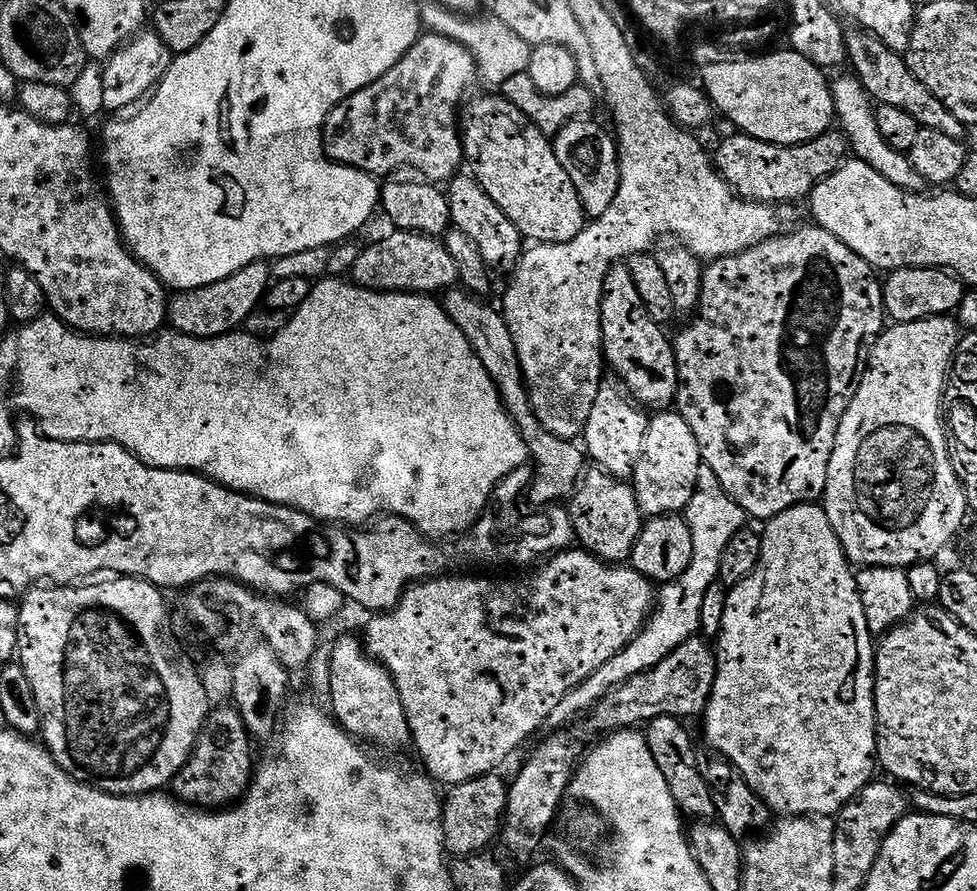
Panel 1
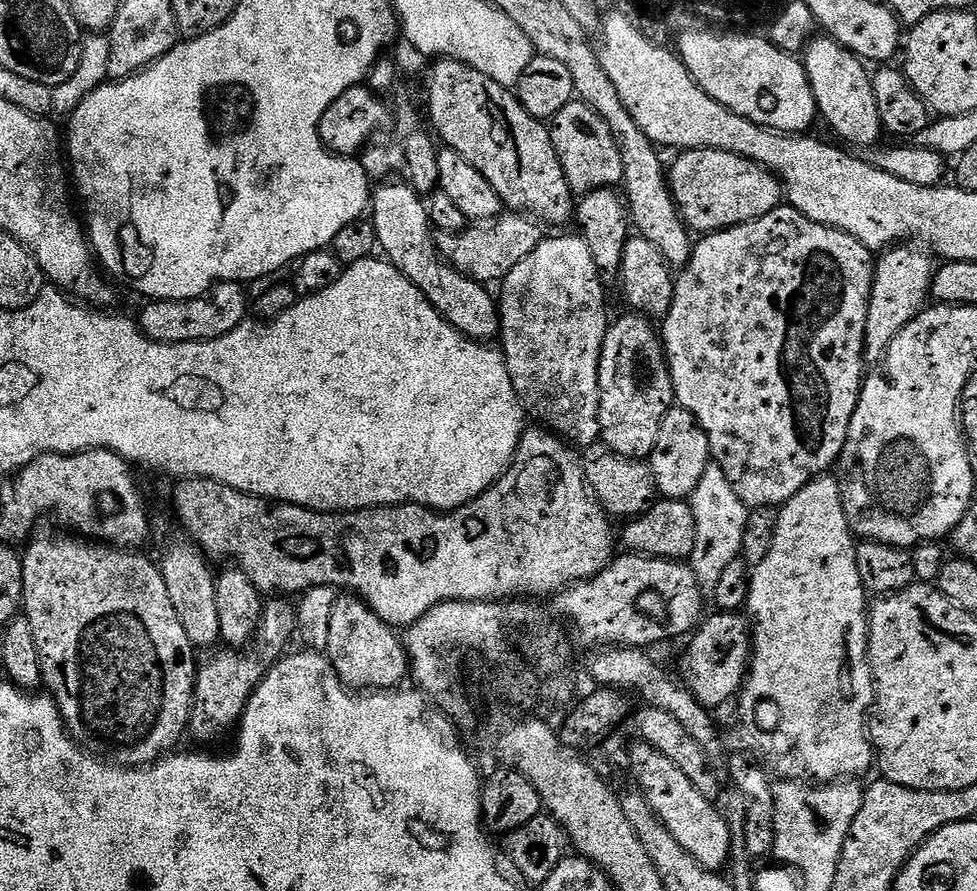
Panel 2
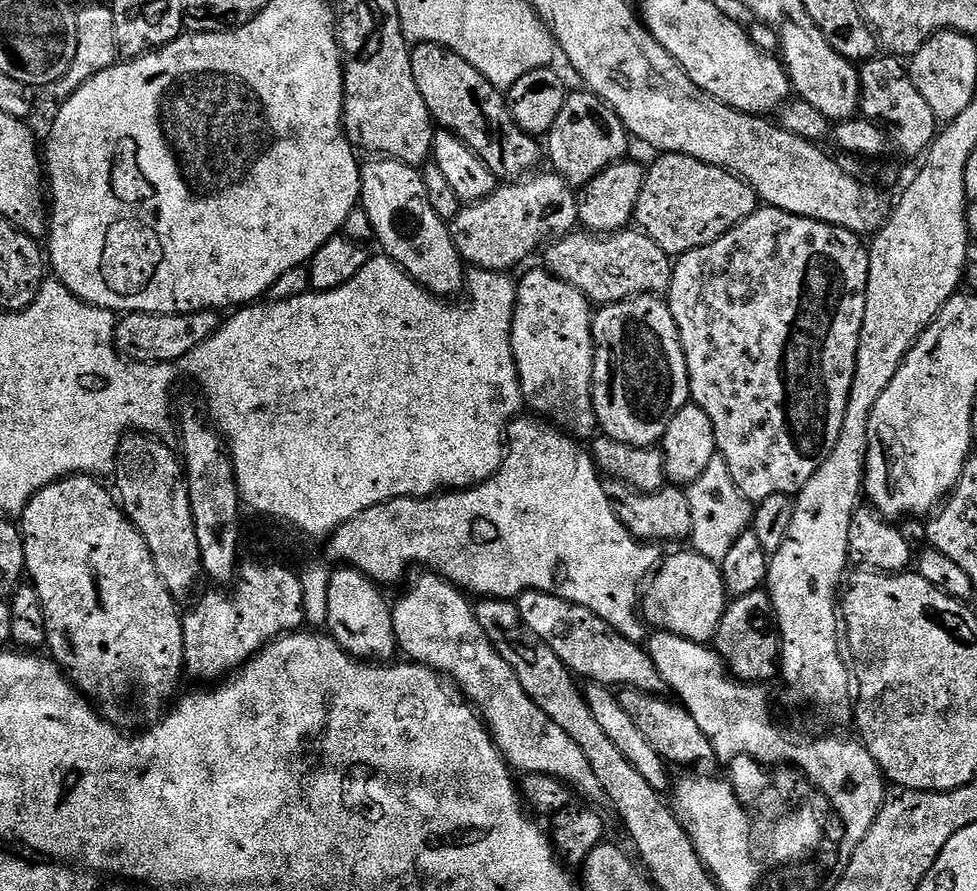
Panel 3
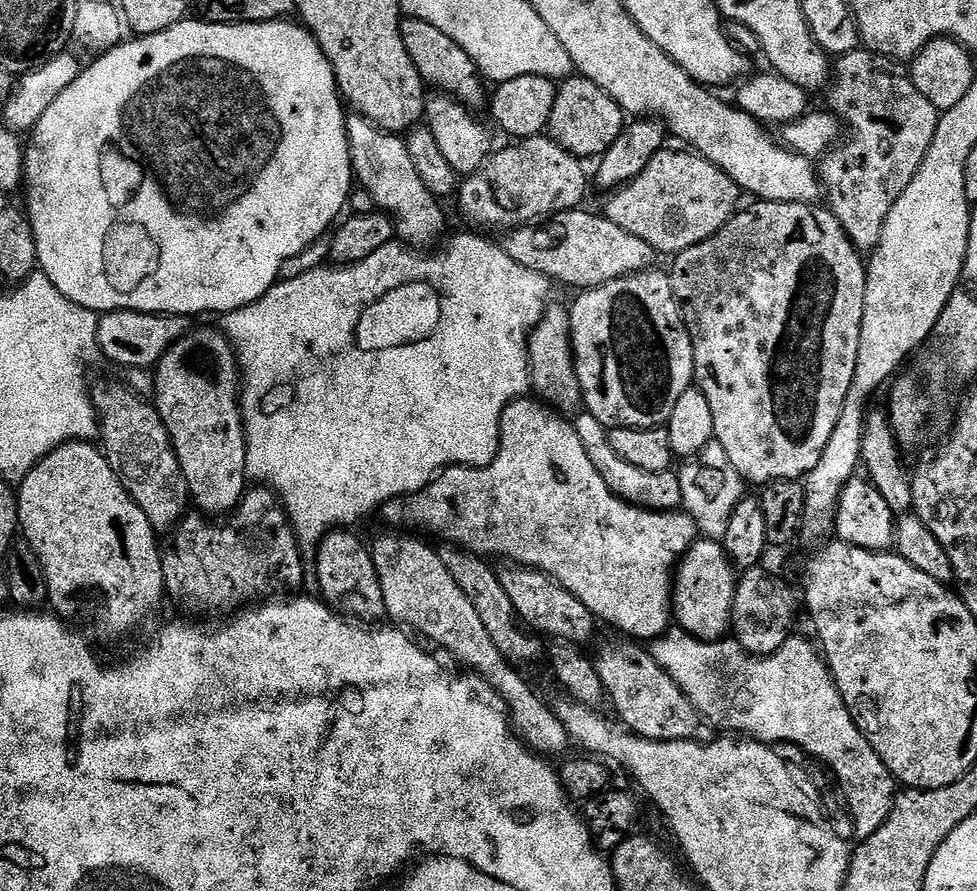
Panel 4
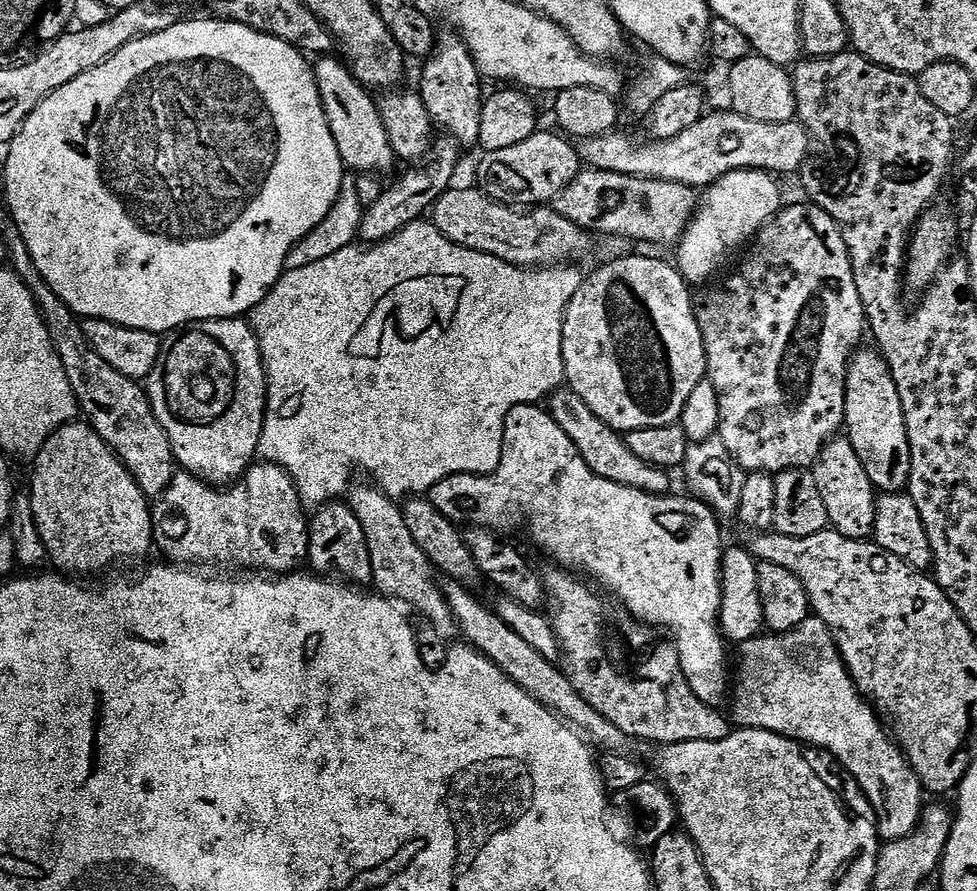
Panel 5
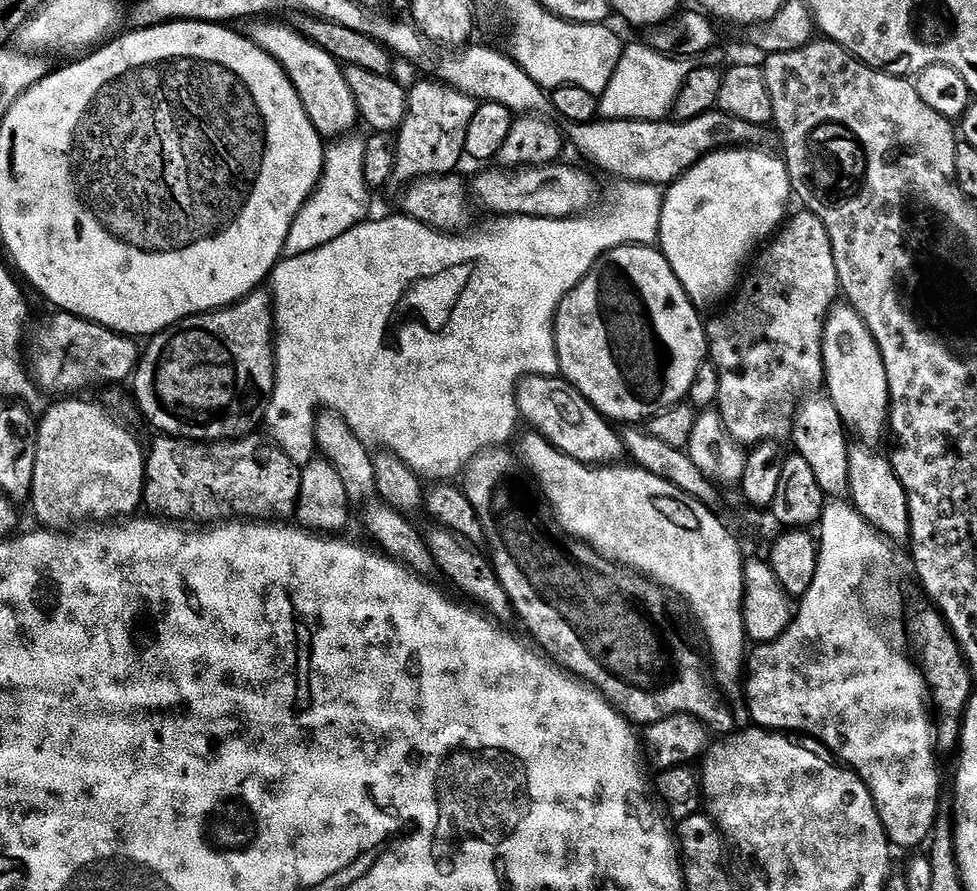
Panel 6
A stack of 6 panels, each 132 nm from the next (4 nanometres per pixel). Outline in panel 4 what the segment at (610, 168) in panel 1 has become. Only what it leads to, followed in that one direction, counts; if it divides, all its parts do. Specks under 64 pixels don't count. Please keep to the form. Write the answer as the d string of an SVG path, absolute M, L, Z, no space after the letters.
M576 74L559 85L546 132L574 157L599 158L606 150L610 150L610 146L614 146L616 139L624 133L625 127L626 113L616 105L614 98L607 96L594 82Z

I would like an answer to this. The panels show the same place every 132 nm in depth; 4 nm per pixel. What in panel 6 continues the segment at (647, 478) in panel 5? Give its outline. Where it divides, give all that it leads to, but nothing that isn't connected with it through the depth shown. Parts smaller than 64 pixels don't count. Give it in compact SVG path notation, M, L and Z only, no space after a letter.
M526 376L516 390L516 405L520 419L531 431L546 438L562 454L583 464L612 466L625 459L624 437L615 432L608 417L577 392L573 384L563 378Z

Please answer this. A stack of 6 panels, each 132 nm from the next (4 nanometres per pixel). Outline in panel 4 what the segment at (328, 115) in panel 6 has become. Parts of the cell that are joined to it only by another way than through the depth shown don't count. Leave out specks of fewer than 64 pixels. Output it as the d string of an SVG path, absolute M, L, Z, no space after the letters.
M352 114L347 117L348 145L352 155L352 171L359 187L365 188L374 198L377 209L391 216L397 233L407 228L440 228L444 224L441 201L418 178L408 145L399 135L377 128L365 116Z

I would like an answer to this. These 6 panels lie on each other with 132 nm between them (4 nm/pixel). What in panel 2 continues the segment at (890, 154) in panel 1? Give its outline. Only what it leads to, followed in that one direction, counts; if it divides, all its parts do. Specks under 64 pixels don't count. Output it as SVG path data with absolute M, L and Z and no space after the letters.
M813 39L802 56L802 63L816 99L817 113L845 140L845 145L853 144L848 145L853 149L871 149L881 143L882 125L878 106L874 102L869 69L864 69L867 68L865 61L836 40L823 39Z

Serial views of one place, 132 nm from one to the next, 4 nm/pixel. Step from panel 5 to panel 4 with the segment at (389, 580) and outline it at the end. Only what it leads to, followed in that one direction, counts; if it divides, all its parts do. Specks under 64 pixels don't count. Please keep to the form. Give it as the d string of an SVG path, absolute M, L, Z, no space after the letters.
M380 536L376 541L371 541L370 551L378 582L382 586L384 611L389 617L392 615L394 619L401 620L396 621L401 625L412 624L413 633L421 632L426 639L441 644L464 663L461 665L483 676L491 689L504 699L515 731L537 753L560 752L564 747L569 747L568 731L556 717L555 711L536 697L535 690L512 669L515 667L508 657L498 650L498 646L494 646L494 642L490 642L490 634L486 634L486 626L482 626L478 610L470 606L470 598L466 598L458 582L450 578L450 570L442 566L442 558L435 547L432 549L412 536Z

